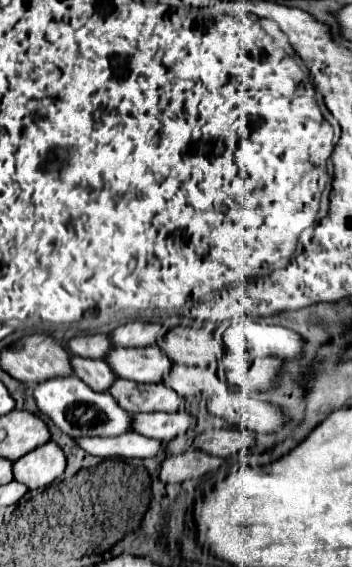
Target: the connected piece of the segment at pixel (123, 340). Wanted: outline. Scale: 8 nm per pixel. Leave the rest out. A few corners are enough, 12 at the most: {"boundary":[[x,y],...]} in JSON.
{"boundary":[[132,321],[110,333],[114,347],[156,345],[160,325]]}

